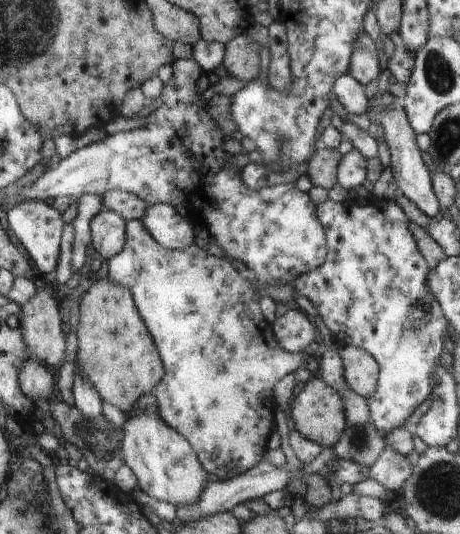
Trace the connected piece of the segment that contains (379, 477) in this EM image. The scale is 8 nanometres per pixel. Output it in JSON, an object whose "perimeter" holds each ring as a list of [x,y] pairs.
{"perimeter":[[[385,444],[385,449],[381,451],[375,465],[370,467],[369,475],[373,481],[385,485],[393,496],[402,489],[412,471],[413,466],[407,461],[407,457],[397,453],[391,445]]]}

